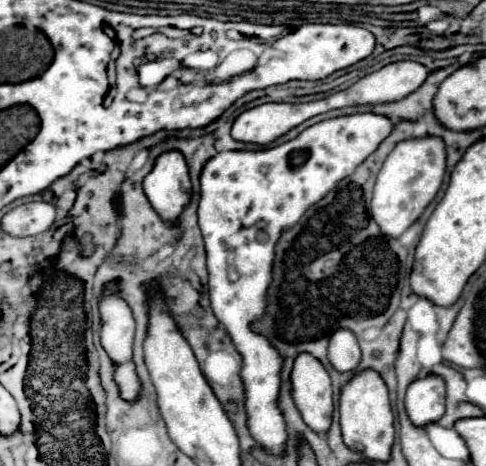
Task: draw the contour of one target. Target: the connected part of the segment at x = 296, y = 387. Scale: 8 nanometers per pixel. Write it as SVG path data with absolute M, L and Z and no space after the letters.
M300 353L294 359L290 373L292 399L304 423L316 433L326 433L332 423L332 385L324 365L310 353Z

